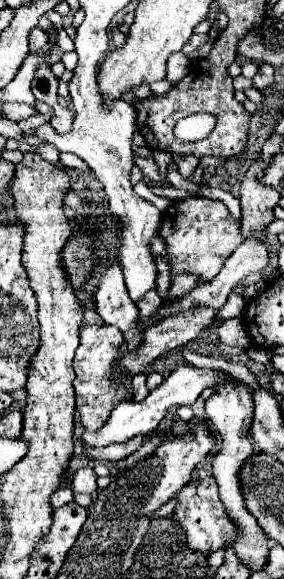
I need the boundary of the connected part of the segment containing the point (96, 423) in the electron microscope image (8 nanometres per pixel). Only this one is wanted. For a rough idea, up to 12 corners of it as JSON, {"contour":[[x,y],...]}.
{"contour":[[84,324],[73,362],[84,430],[130,400],[114,380],[124,336]]}

